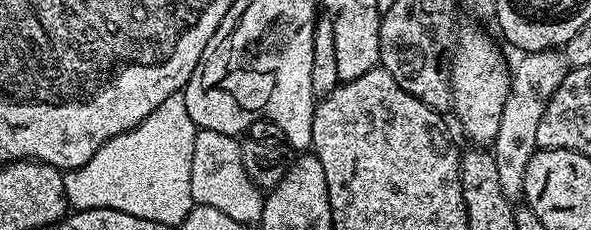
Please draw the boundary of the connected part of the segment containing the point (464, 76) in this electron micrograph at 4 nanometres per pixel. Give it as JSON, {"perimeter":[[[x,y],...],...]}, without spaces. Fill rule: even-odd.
{"perimeter":[[[467,30],[458,35],[451,59],[451,105],[459,117],[459,126],[475,144],[494,143],[501,128],[501,112],[511,91],[513,74],[495,42],[479,30]]]}

